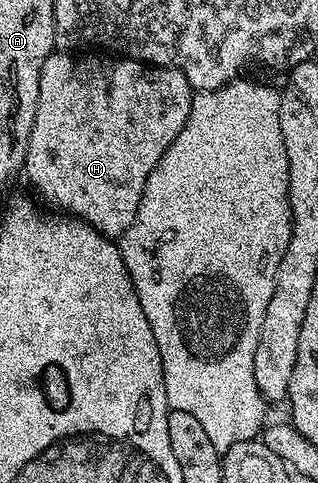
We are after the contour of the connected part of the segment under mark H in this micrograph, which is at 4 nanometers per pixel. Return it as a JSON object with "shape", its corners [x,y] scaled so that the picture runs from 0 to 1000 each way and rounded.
{"shape":[[[164,108],[138,124],[138,141],[126,141],[126,190],[113,207],[113,240],[101,248],[101,282],[88,282],[75,369],[107,383],[110,398],[104,395],[104,400],[123,412],[132,408],[148,418],[148,422],[142,420],[148,429],[248,451],[255,460],[270,460],[289,472],[330,484],[336,493],[371,497],[409,470],[415,455],[428,455],[428,431],[440,431],[440,406],[453,398],[453,381],[465,373],[478,348],[491,348],[491,340],[503,340],[503,323],[516,323],[516,315],[528,315],[541,290],[553,290],[553,282],[566,282],[566,265],[579,265],[579,257],[591,248],[591,232],[604,224],[613,188],[601,186],[579,149],[544,145],[525,137],[478,137],[381,116],[242,120],[245,116],[233,108]]]}

